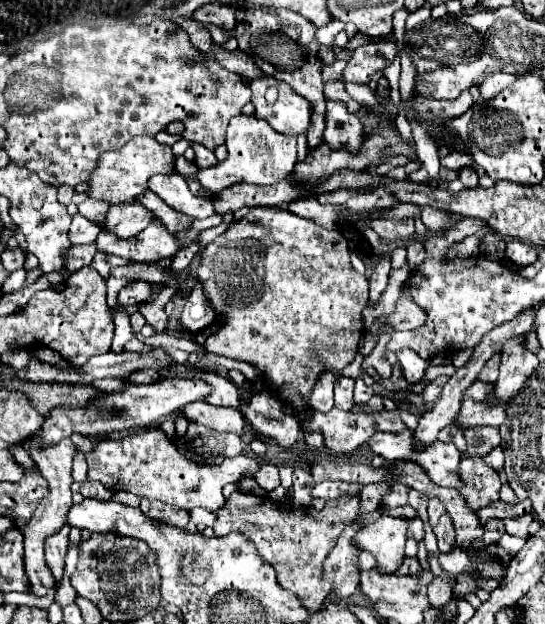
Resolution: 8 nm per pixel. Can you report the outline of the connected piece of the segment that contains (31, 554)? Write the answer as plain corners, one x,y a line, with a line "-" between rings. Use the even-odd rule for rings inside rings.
24,439
26,445
22,445
28,455
34,459
34,463
38,465
38,469
42,471
42,477
48,481
50,493
46,499
42,499
36,507
36,511
32,513
30,523
24,527
24,571
26,577
30,579
30,595
46,595
46,591
50,591
54,587
54,577
50,575
50,569
46,567
44,561
44,543
50,535
58,533
64,525
66,525
66,513
72,507
72,457
76,453
76,447
70,439
62,439
56,445
46,445
46,447
38,447
38,449
30,449
30,439

